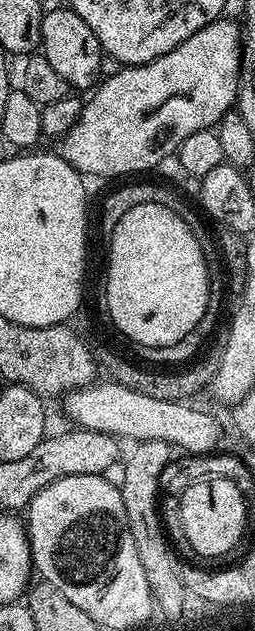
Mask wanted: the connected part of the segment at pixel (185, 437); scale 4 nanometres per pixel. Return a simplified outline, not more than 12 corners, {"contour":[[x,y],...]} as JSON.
{"contour":[[93,382],[62,400],[76,428],[218,448],[218,421],[190,402]]}

